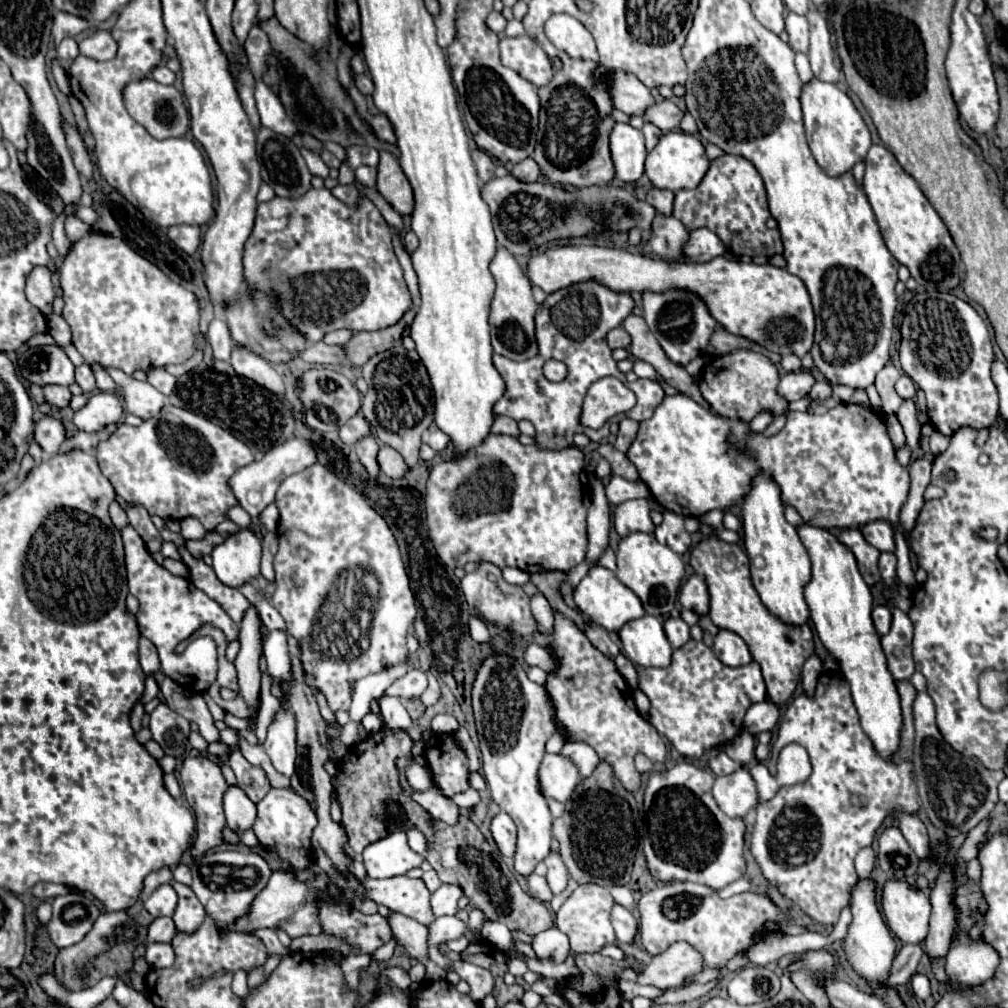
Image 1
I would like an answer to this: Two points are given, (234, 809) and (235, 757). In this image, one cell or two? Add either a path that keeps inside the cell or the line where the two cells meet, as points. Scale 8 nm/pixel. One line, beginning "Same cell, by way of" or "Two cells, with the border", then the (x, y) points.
Two cells, with the border (236, 784), (256, 804)

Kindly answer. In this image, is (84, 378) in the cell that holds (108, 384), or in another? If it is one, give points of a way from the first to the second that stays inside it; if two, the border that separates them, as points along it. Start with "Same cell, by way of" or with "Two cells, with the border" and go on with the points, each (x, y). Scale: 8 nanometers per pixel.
Two cells, with the border (94, 370), (97, 390)

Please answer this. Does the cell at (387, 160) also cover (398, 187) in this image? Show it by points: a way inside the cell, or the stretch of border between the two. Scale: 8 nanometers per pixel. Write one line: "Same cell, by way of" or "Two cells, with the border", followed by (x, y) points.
Same cell, by way of (397, 174)

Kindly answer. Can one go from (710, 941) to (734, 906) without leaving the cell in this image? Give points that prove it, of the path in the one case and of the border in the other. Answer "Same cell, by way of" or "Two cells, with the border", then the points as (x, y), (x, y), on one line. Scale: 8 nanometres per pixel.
Same cell, by way of (720, 922)

